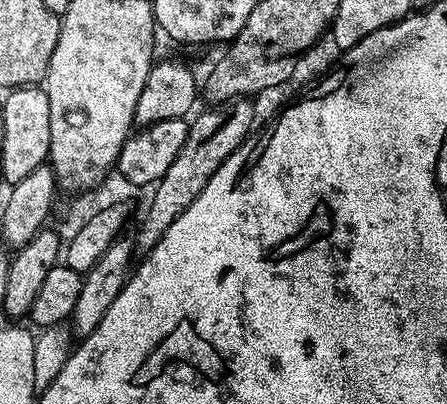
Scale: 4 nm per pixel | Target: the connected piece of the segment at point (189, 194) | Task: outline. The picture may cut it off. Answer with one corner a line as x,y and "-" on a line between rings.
250,99
228,100
225,104
217,104
208,109
208,112
201,113
195,121
190,121
181,154
177,154
173,166
169,166
158,184
154,185
152,192
155,193
147,204
147,213
139,224
139,233
133,236
140,253
150,252
153,246
157,246
157,242
161,242
165,230
169,230
169,226
173,226
173,222
177,222
177,218
181,218
184,210
191,205
193,198
197,198
197,194
205,190
209,178
213,178
225,158
232,156
243,145
243,141
252,135
251,123
255,120
257,108

